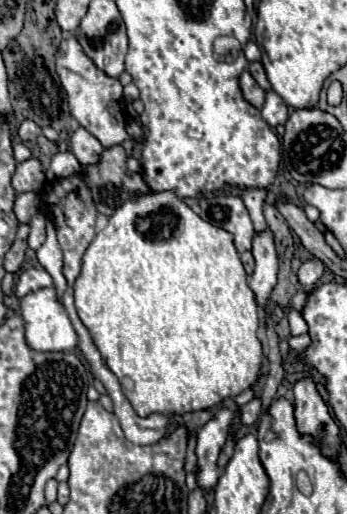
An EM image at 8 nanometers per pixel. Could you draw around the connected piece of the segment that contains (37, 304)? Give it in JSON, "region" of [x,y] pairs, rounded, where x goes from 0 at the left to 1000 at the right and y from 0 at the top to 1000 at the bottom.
{"region":[[[159,558],[112,562],[101,570],[84,570],[61,586],[61,617],[72,625],[72,656],[89,679],[107,683],[205,683],[222,675],[228,656],[187,609],[182,589],[170,586]]]}

